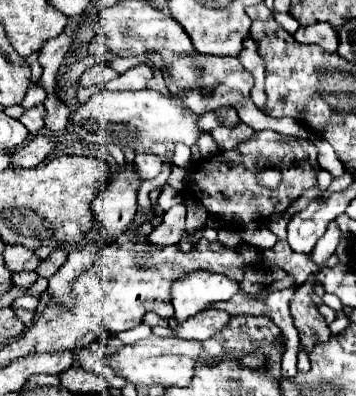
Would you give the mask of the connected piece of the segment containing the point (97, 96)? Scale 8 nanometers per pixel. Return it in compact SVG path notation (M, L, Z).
M139 90L139 92L95 92L85 104L81 104L71 116L69 122L75 132L85 142L109 144L115 142L119 146L131 146L137 152L147 152L151 142L183 142L193 146L201 130L197 128L199 116L193 114L179 96L173 94L175 100L159 92Z

